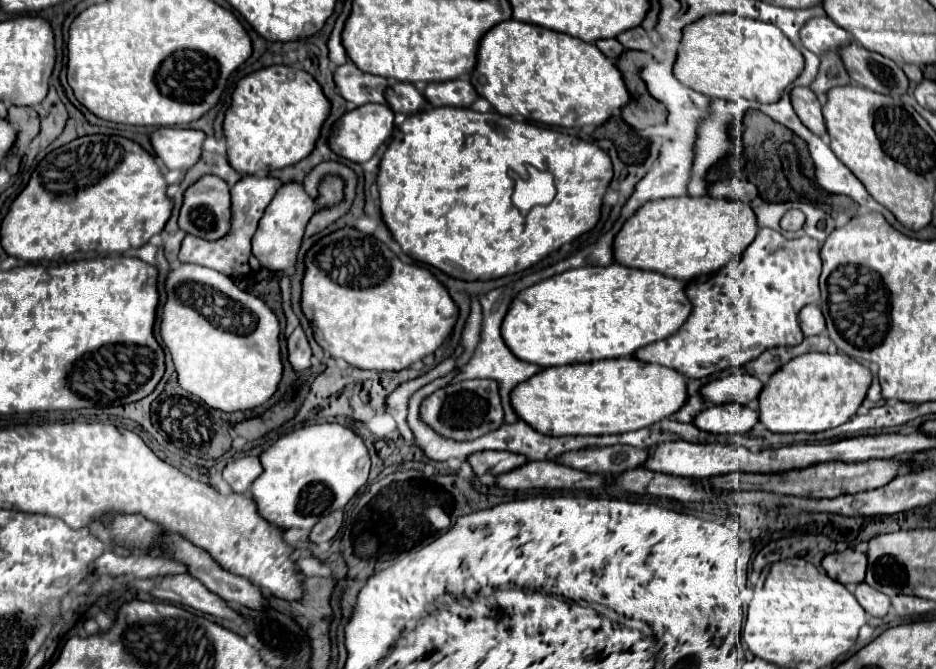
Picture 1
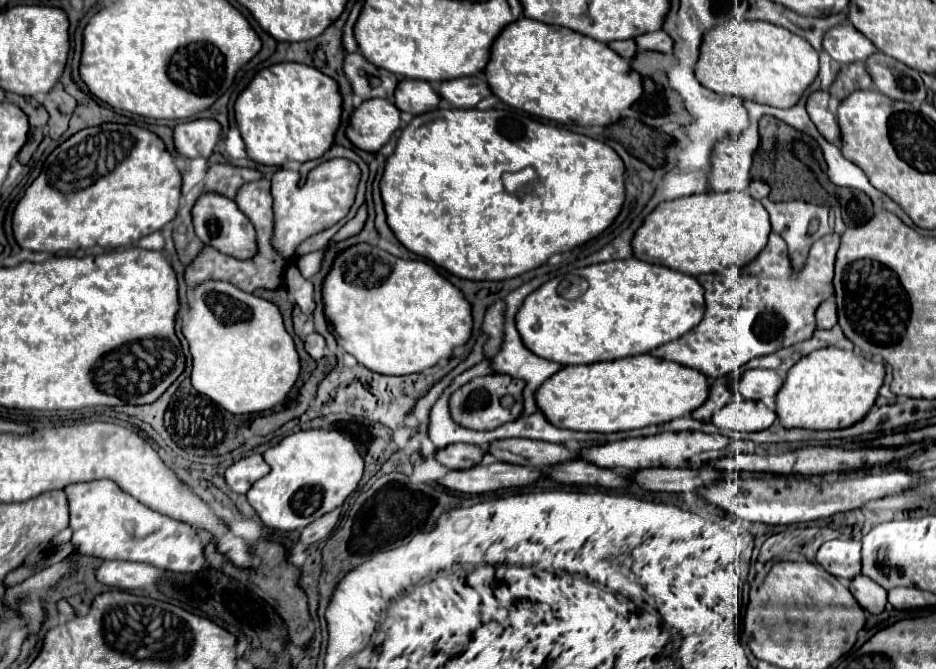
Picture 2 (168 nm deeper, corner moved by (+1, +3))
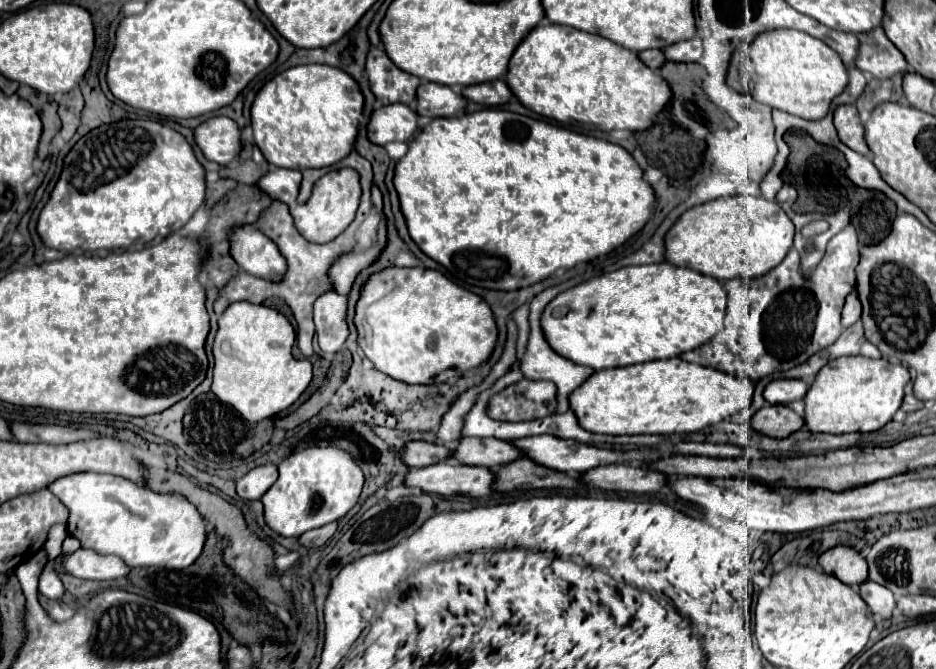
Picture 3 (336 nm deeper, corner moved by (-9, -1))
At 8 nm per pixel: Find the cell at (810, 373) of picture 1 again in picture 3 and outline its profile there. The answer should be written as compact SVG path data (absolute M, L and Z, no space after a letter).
M841 356L829 360L809 386L805 404L805 426L811 432L873 432L885 426L903 400L903 388L909 380L907 368L891 364L885 358L873 360L865 356Z

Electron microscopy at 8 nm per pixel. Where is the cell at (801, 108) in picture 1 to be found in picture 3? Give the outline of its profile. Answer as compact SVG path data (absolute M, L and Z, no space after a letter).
M853 104L837 106L833 112L833 124L835 124L839 140L843 144L847 144L851 150L855 150L863 156L871 156L871 150L867 148L865 138L863 138L863 124L861 124L859 114Z

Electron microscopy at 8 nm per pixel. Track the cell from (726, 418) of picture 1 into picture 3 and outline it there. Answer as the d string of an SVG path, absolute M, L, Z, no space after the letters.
M767 404L751 416L751 426L765 436L785 438L804 425L804 416L794 411L790 404Z

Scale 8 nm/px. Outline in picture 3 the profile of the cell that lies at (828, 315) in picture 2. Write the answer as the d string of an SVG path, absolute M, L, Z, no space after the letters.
M851 292L845 300L845 306L843 306L843 312L841 312L841 324L847 328L851 324L855 324L859 320L859 314L861 314L861 306L859 306L859 300L857 300L857 294Z

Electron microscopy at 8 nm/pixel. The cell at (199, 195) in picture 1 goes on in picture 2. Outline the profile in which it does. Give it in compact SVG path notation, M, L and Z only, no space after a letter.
M207 192L203 194L197 204L193 206L193 226L195 234L207 244L219 250L221 254L233 256L237 260L249 260L257 254L257 240L255 240L255 228L249 222L249 218L237 208L237 204L221 194Z

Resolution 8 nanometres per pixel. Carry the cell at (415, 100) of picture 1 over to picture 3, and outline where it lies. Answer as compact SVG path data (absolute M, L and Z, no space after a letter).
M423 82L417 90L417 114L429 118L449 118L455 116L467 100L451 88L435 82Z

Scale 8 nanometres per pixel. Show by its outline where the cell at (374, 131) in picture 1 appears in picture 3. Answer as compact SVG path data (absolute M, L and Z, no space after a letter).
M405 104L381 106L371 114L367 124L367 138L373 144L385 146L389 142L405 142L417 130L417 114Z

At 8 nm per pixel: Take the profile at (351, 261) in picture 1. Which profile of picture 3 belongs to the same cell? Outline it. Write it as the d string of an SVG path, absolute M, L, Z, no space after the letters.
M387 266L371 274L361 288L353 322L357 326L357 344L375 368L407 384L437 384L461 376L465 370L483 364L491 356L497 340L497 326L485 300L457 286L439 270L429 268Z

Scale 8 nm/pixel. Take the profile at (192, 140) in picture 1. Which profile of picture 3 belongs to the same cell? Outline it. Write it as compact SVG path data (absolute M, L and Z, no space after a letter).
M213 116L195 128L195 144L207 160L227 166L241 148L241 132L231 118Z

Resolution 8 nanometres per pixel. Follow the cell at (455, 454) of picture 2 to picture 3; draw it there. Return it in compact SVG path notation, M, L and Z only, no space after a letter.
M409 442L405 448L405 458L403 462L411 468L415 466L431 466L437 462L445 462L453 456L453 452L445 446L439 444L429 444L429 442Z

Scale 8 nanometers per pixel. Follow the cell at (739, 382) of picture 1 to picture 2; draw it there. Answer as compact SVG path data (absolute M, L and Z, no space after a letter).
M747 370L733 388L745 400L763 400L767 396L775 398L781 386L783 378L773 370Z

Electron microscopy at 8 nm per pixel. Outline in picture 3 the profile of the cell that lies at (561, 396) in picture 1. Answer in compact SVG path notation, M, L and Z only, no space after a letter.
M669 358L597 370L569 394L569 406L579 426L595 434L683 434L717 424L735 412L747 412L751 396L749 380Z

